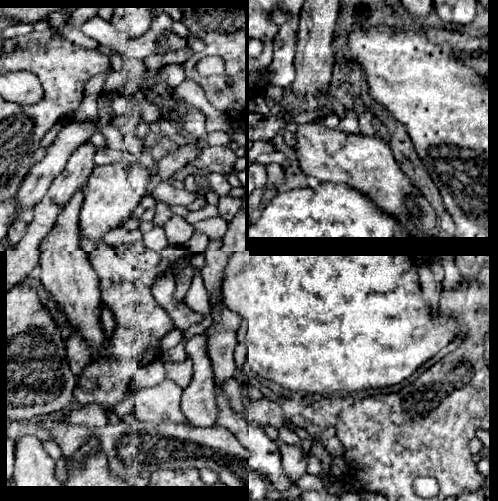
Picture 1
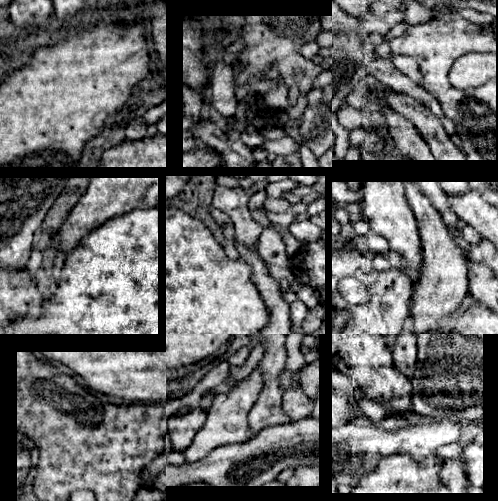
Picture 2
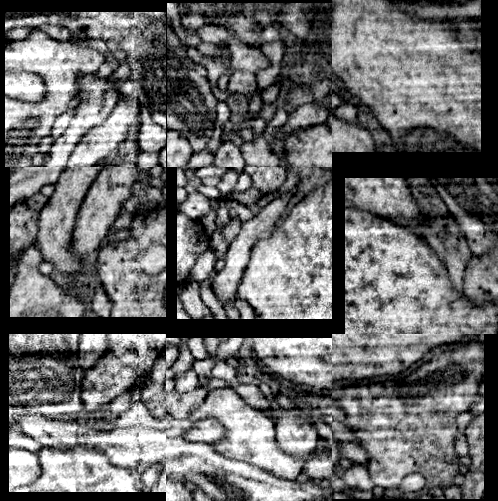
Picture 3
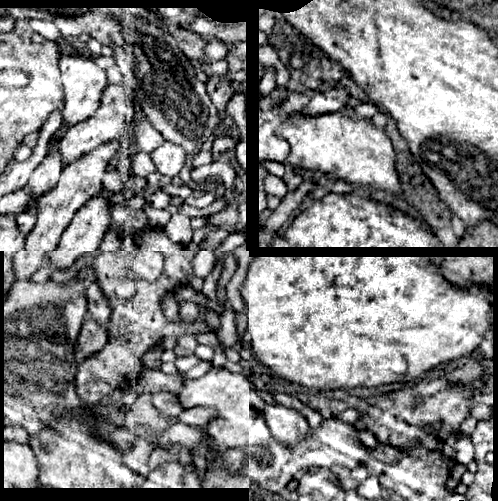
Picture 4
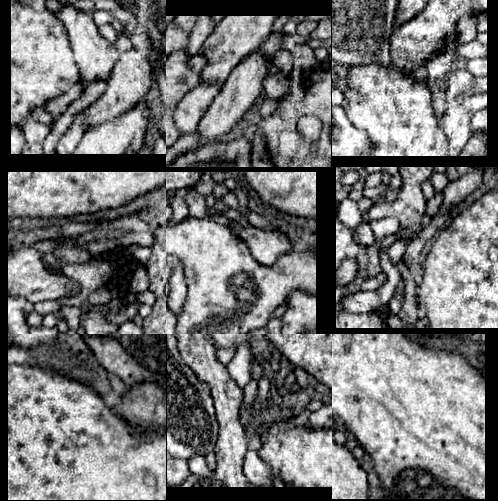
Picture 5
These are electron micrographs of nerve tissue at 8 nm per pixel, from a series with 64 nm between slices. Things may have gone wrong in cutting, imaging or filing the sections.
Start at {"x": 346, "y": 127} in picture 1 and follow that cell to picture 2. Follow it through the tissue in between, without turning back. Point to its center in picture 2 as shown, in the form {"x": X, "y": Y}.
{"x": 137, "y": 128}

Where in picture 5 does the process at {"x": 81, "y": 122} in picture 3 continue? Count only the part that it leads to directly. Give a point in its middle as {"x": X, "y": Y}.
{"x": 93, "y": 57}

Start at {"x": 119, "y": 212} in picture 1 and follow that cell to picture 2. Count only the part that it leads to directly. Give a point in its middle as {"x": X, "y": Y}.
{"x": 383, "y": 202}

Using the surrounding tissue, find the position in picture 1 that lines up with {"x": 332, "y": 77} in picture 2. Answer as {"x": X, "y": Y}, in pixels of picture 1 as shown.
{"x": 158, "y": 92}

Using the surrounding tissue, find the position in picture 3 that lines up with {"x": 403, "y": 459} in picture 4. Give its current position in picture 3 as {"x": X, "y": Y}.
{"x": 394, "y": 450}

